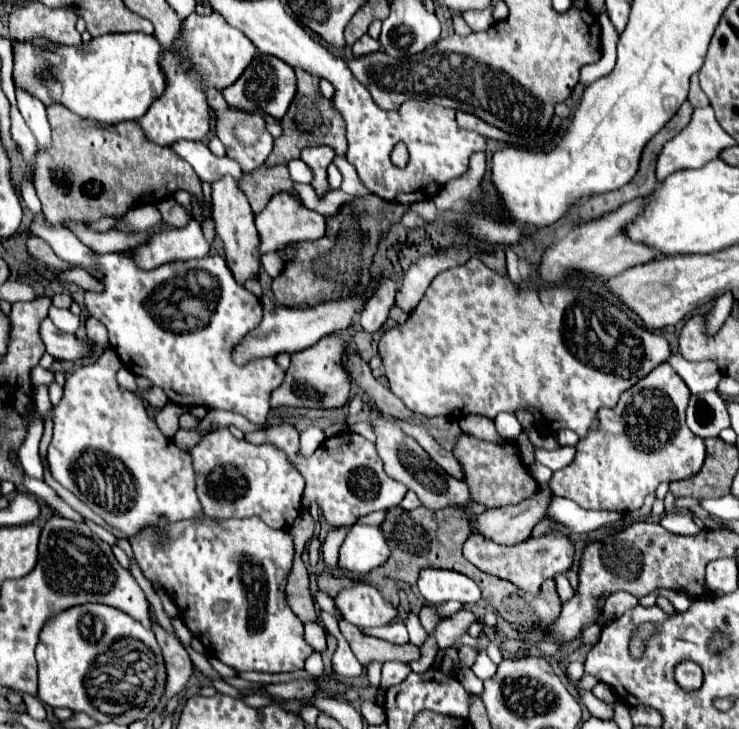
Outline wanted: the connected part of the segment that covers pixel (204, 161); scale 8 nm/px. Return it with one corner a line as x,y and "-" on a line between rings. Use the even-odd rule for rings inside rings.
181,140
177,144
171,146
183,160
187,160
193,170
197,172
197,176
211,184
221,180
223,176
232,176
236,181
240,181
243,172
241,168
237,168
237,164
233,164
233,160
229,158
217,158
213,156
213,152
207,148
207,144
201,142
187,142

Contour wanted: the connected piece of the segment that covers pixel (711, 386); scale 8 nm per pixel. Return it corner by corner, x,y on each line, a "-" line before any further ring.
673,354
669,364
683,378
691,394
715,390
717,382
721,380
721,372
715,362
689,362
681,354

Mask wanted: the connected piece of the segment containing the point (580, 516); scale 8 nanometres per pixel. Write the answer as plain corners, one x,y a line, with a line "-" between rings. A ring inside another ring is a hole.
551,496
551,502
547,506
545,516
555,520
557,524
563,524
571,532
581,534
581,532
597,530
597,528
601,528
605,524
613,524
623,514
619,514
619,512
589,512
589,510
583,510
581,506
577,506
575,502
567,500
567,498

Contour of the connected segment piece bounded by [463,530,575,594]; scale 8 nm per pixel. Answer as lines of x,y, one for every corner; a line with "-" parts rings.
555,530
547,532
541,538
529,538
515,546
501,546
501,544
485,540
483,536
477,536
477,534
471,534
467,538
467,542
463,544
465,558
471,564
475,564
479,570
483,570
487,574
495,574
505,580
511,580
519,588
533,592
533,594
537,594
539,586
547,578
553,578
555,574
567,574
567,570
573,564
573,552
575,552
573,542
565,534
555,532

